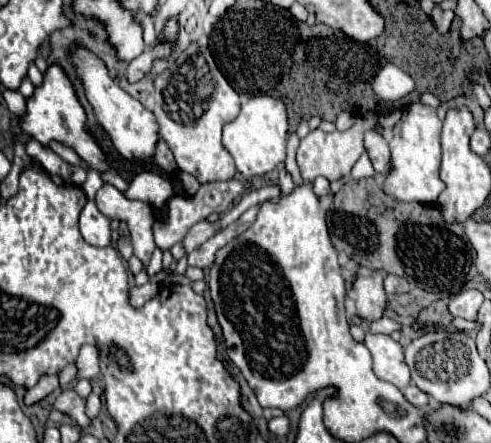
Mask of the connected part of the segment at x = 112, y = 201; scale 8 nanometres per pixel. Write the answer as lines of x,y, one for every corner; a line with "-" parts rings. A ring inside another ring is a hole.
103,184
103,188
97,192
97,208
107,216
107,218
117,218
117,220
125,220
129,224
129,232
131,232
131,242
133,242
133,254
143,262
143,270
135,276
135,284
143,286
149,282
147,276
147,264
151,260
155,246
153,240
153,214
151,214
151,206
143,204
141,200
127,200
115,186
111,184

